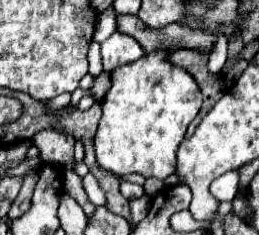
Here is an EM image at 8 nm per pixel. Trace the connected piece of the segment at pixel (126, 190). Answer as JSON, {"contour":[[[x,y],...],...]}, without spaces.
{"contour":[[[122,180],[122,182],[120,182],[120,194],[122,194],[124,198],[132,200],[132,198],[140,198],[140,196],[144,196],[144,188],[138,186],[138,184],[130,184],[130,182]]]}

